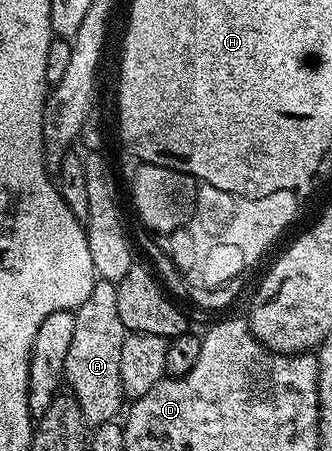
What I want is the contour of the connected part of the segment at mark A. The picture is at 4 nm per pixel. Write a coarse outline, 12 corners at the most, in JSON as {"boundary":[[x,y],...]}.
{"boundary":[[118,291],[74,311],[64,380],[85,422],[125,404]]}

